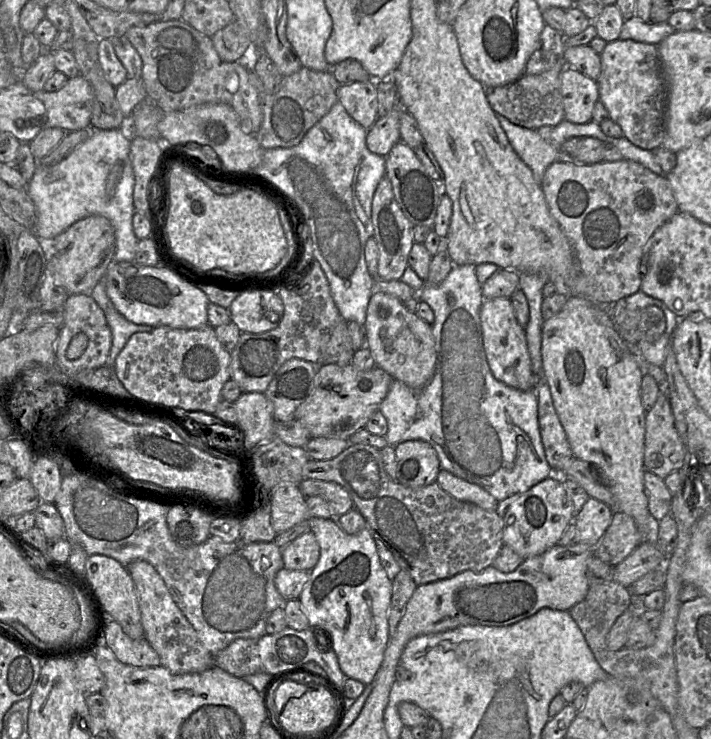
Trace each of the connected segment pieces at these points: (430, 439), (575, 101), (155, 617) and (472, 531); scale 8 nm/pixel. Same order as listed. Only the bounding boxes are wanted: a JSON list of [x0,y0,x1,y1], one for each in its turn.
[[379,265,563,502],[560,67,599,124],[125,561,214,674],[302,444,503,586]]

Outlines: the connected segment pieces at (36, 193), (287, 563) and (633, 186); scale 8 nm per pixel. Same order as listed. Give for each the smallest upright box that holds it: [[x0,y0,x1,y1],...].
[[27,127,138,262],[282,532,320,571],[541,158,679,303]]

